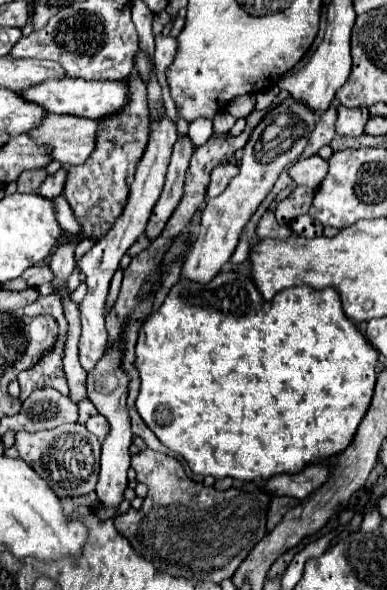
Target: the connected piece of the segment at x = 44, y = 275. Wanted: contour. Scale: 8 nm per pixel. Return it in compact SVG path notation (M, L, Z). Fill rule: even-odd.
M37 264L37 266L31 266L23 272L23 278L29 286L41 286L43 282L51 282L53 280L53 272L47 264Z

